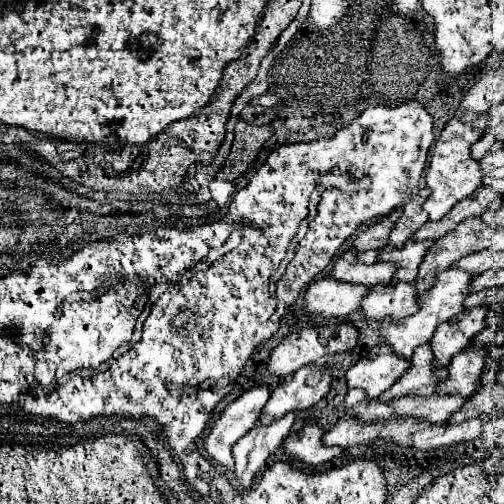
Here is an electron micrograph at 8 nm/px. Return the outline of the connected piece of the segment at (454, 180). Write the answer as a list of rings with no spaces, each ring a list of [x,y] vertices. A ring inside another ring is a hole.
[[[457,110],[455,116],[443,128],[439,140],[435,142],[431,164],[429,164],[427,174],[425,174],[427,186],[431,188],[431,196],[423,204],[425,210],[429,212],[429,220],[443,218],[459,200],[471,196],[483,184],[483,168],[477,160],[471,158],[469,148],[471,148],[471,144],[475,144],[485,134],[485,130],[491,126],[491,122],[493,122],[493,116],[489,112],[481,114],[477,120],[463,122],[463,112]]]

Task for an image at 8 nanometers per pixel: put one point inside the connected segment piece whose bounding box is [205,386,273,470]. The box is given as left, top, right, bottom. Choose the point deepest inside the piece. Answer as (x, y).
(239, 417)

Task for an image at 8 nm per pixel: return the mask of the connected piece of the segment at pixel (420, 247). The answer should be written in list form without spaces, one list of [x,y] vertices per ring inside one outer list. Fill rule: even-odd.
[[[423,240],[423,242],[407,242],[405,246],[385,246],[379,250],[379,260],[383,262],[395,262],[399,264],[397,276],[393,280],[401,282],[413,282],[419,270],[419,264],[423,262],[427,250],[433,246],[433,240]]]

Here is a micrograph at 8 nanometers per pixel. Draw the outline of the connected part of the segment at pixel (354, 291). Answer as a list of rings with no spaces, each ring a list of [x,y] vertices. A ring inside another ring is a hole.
[[[335,278],[313,282],[305,292],[307,310],[326,318],[347,317],[361,308],[361,300],[371,292],[371,286],[347,284]]]

